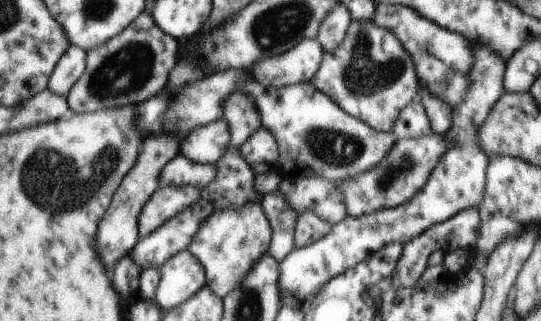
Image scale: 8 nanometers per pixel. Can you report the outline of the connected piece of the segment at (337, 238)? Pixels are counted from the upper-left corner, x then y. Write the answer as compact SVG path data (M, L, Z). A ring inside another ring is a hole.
M472 45L472 49L476 49L476 63L471 73L471 89L464 101L460 101L460 105L451 109L452 125L443 133L444 137L448 137L448 145L452 147L448 149L448 153L444 153L426 187L406 204L384 208L360 217L346 217L344 221L333 225L331 232L315 244L293 247L286 259L279 261L281 299L283 293L292 293L292 297L300 297L300 301L307 303L328 281L334 280L350 268L355 268L388 244L395 244L396 241L405 244L412 241L428 228L450 220L465 209L476 209L483 203L490 161L487 153L480 147L479 129L494 111L500 95L504 93L504 59L488 45Z

